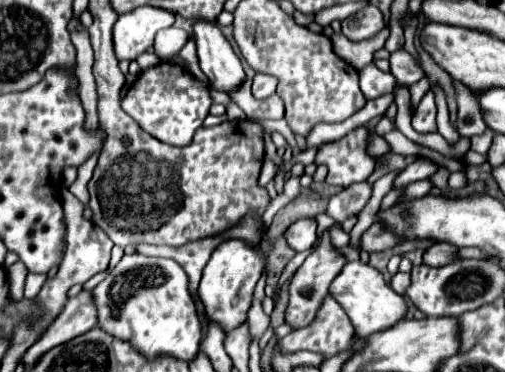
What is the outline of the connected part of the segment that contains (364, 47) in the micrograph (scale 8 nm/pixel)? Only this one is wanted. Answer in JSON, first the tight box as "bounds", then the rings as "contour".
{"bounds":[331,28,389,70],"contour":[[[383,28],[379,34],[375,34],[373,38],[369,40],[363,40],[363,42],[351,42],[349,38],[345,38],[341,32],[335,32],[331,36],[331,42],[333,42],[333,50],[345,58],[345,62],[349,62],[351,66],[355,66],[357,70],[361,70],[363,66],[371,64],[373,62],[373,52],[383,48],[385,40],[389,36],[389,28]]]}

